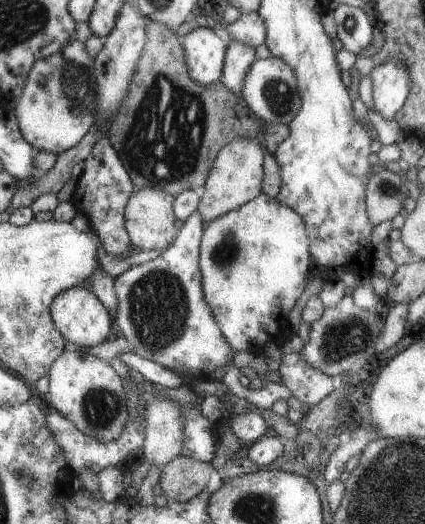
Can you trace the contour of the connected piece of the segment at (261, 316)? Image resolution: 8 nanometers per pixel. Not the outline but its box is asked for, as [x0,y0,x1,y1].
[200,193,310,355]

